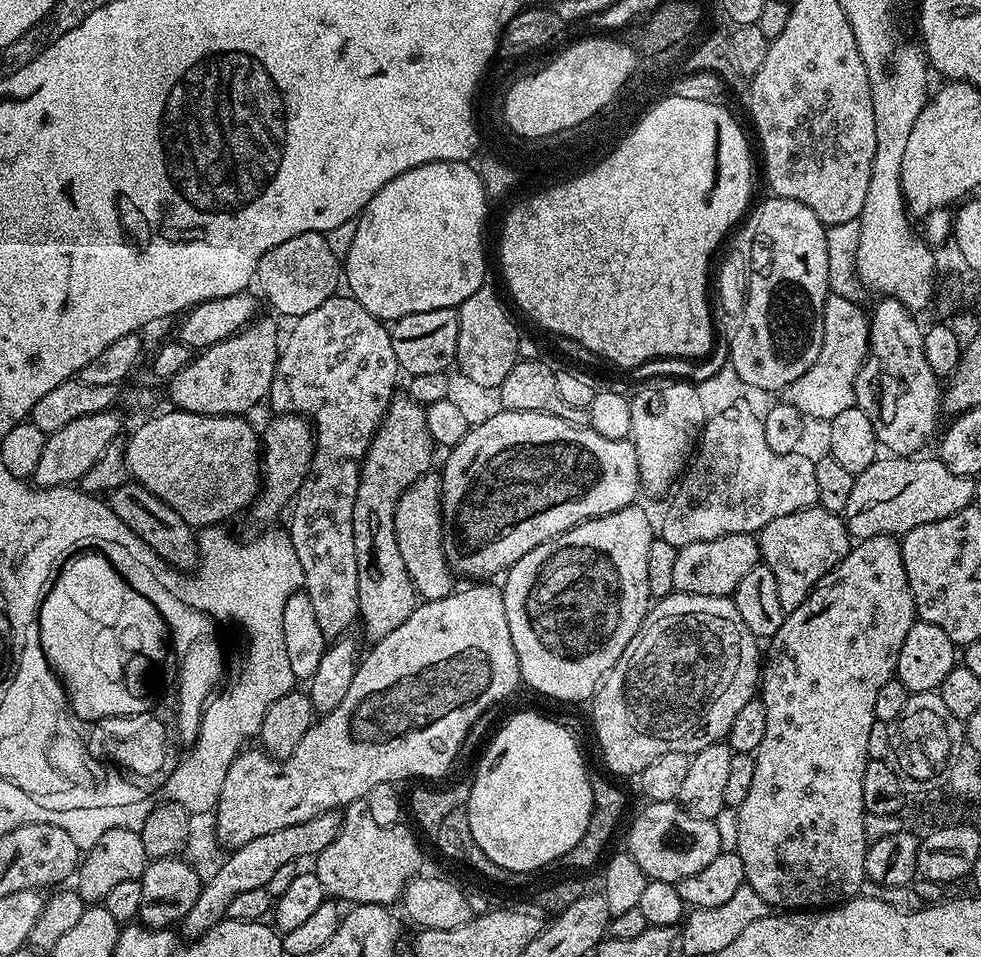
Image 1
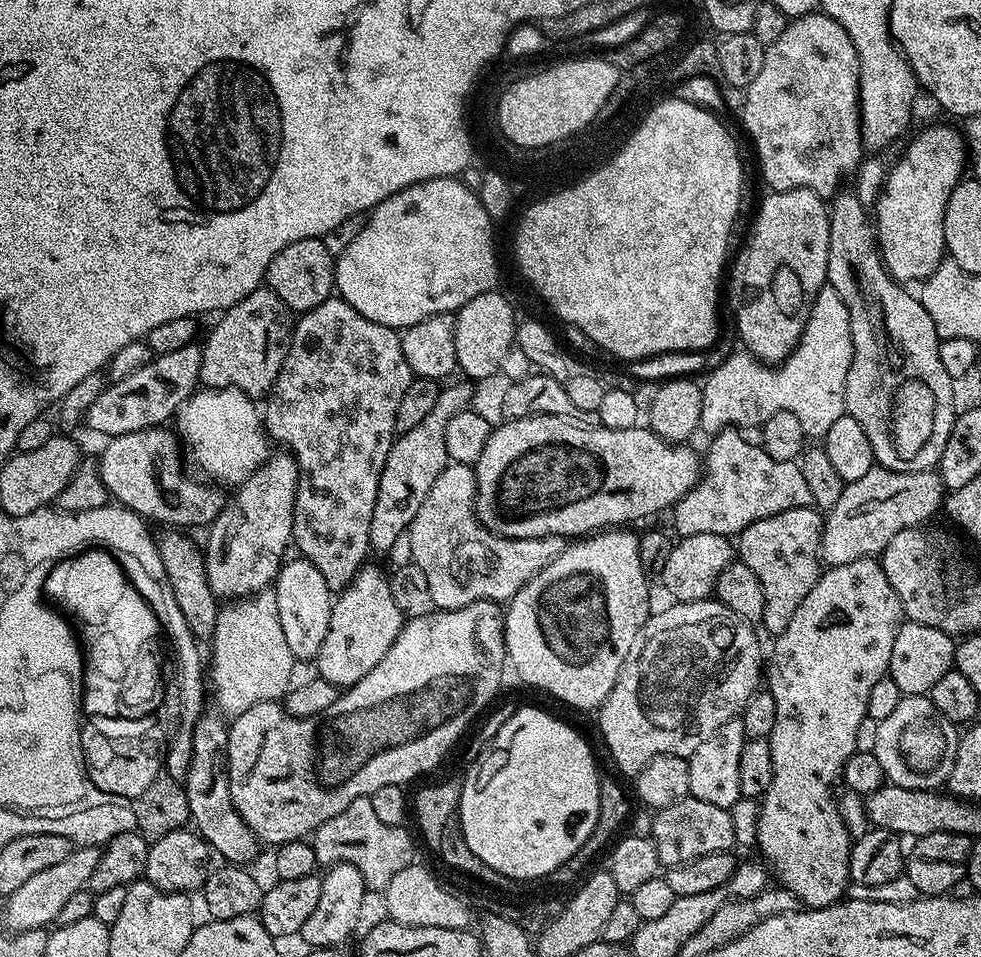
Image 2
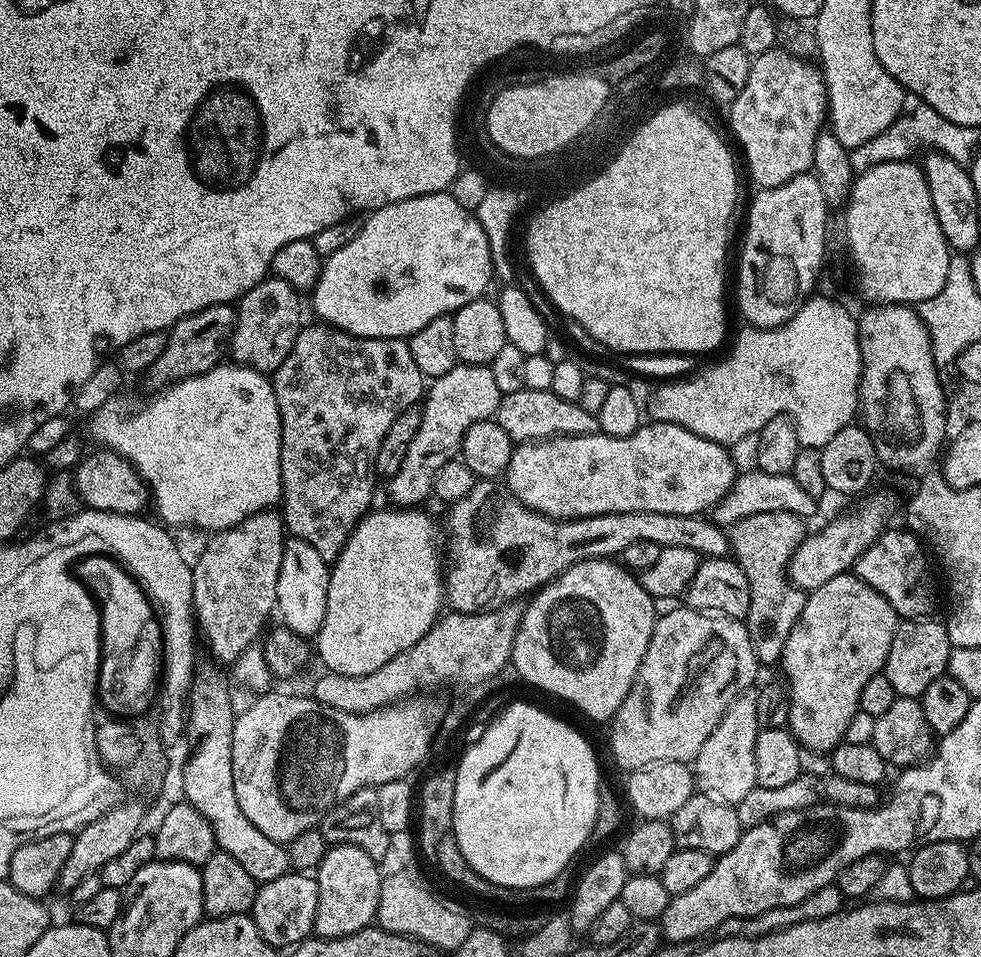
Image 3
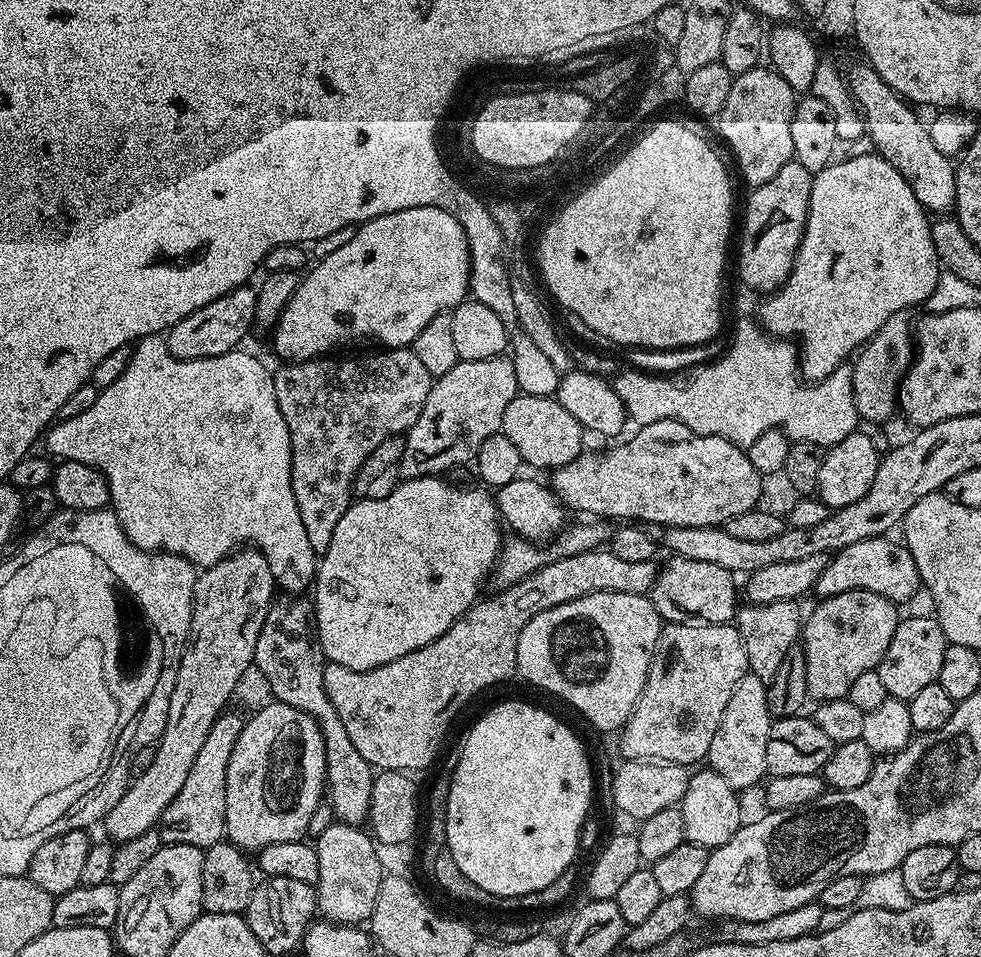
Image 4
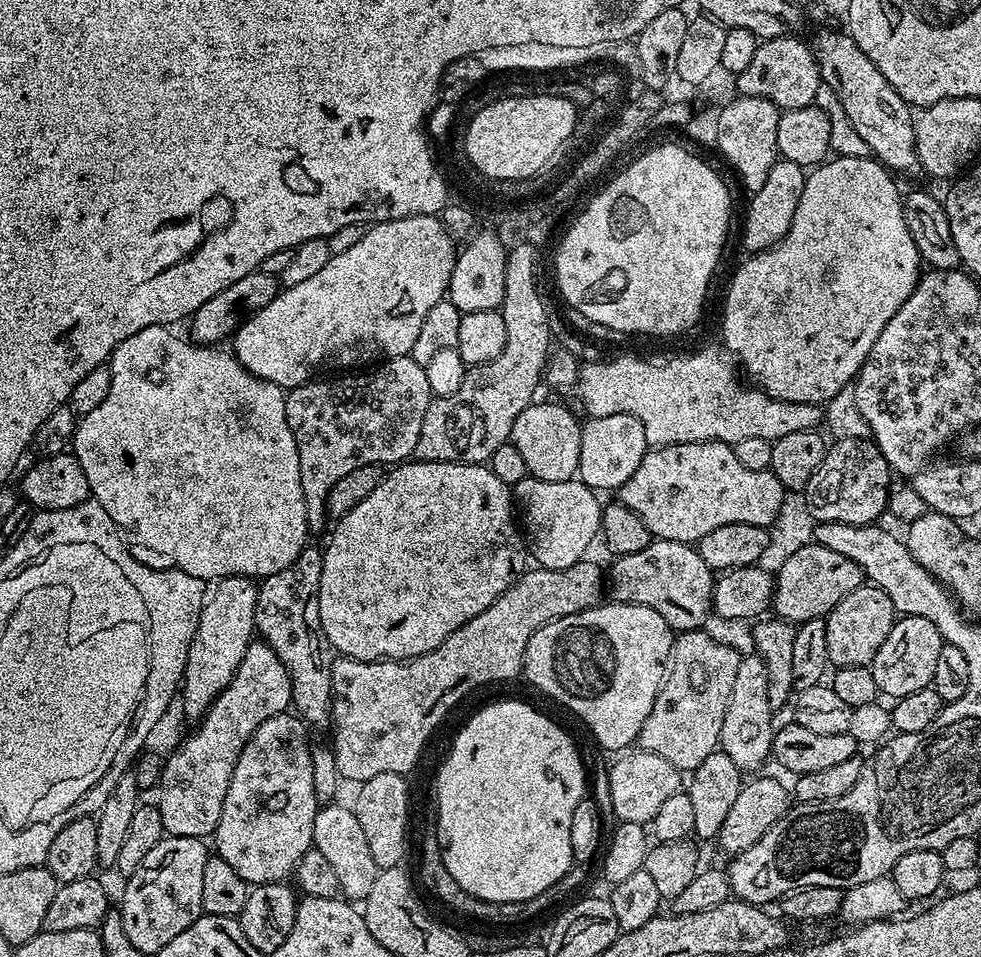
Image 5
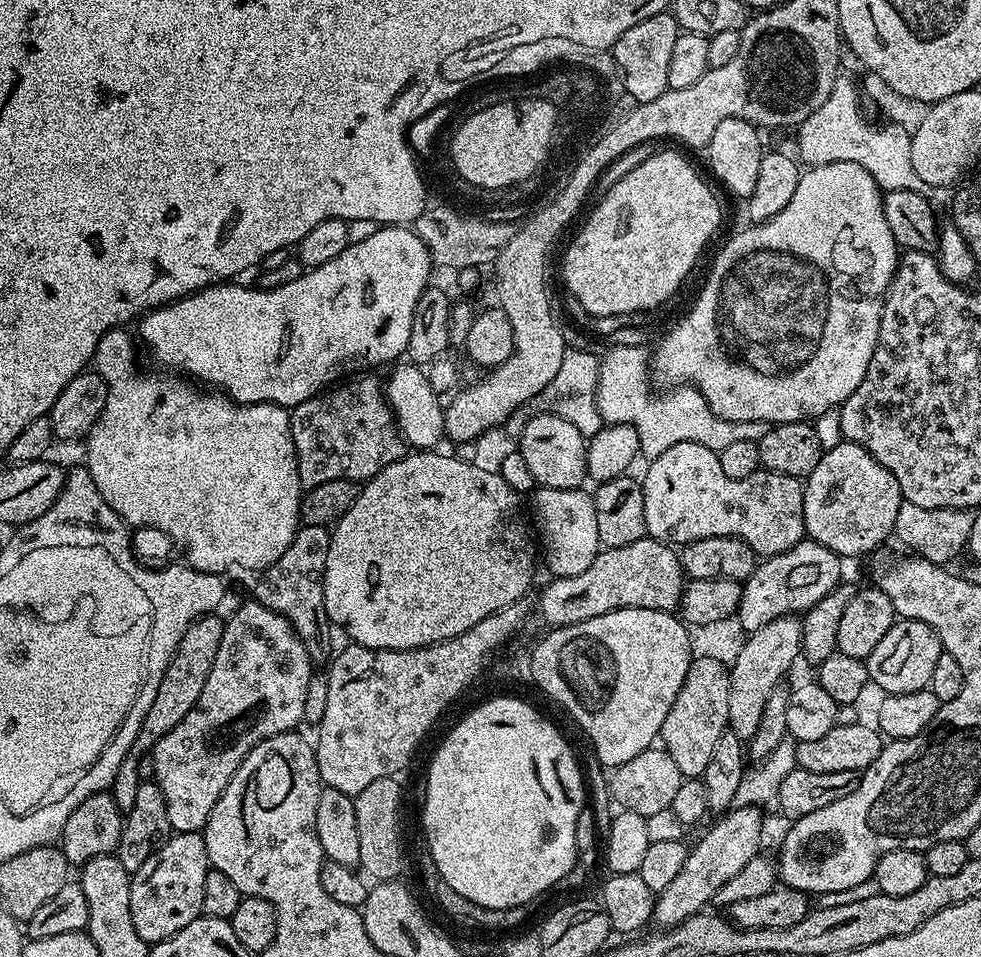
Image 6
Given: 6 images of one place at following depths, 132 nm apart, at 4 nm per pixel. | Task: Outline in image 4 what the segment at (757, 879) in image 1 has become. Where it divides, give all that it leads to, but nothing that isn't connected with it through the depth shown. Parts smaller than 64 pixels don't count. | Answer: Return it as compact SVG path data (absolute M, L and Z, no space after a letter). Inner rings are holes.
M846 590L842 594L834 594L833 596L825 596L819 601L820 605L813 610L812 613L807 613L806 619L802 624L802 647L806 654L806 686L808 687L808 695L813 701L819 702L821 700L842 700L845 699L850 690L851 684L862 674L879 669L882 662L882 654L886 654L886 646L890 646L890 638L894 638L894 630L902 619L897 605L893 604L882 594L874 594L870 590Z

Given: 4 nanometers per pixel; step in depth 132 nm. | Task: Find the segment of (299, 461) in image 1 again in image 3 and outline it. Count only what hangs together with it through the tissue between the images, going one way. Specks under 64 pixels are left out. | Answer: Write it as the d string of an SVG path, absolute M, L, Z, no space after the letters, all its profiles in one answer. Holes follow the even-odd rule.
M279 511L256 512L233 528L215 533L196 564L194 560L191 565L194 620L199 635L204 635L212 651L213 661L231 665L255 645L252 643L256 639L256 643L261 639L264 623L276 608L285 539L286 529Z

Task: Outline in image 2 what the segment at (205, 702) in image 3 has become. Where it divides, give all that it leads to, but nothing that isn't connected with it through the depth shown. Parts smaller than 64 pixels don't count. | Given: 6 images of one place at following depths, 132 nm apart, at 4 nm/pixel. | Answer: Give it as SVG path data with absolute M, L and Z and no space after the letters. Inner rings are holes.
M168 530L163 537L159 537L158 543L160 545L160 553L162 554L162 566L164 567L164 580L166 587L172 594L172 603L177 604L179 609L182 610L182 618L186 618L186 626L192 632L192 635L200 642L211 641L212 636L216 632L216 614L218 611L217 597L212 595L210 590L210 582L206 574L206 566L204 565L204 553L201 545L195 544L191 540L191 535L185 534L180 530ZM205 711L192 725L192 757L188 772L182 778L182 783L191 823L194 825L195 831L199 832L202 839L208 843L209 849L215 855L217 852L222 858L221 861L237 866L251 865L251 860L259 854L262 844L250 830L250 826L246 826L246 822L242 822L242 818L230 798L230 790L228 789L228 724L219 711Z

